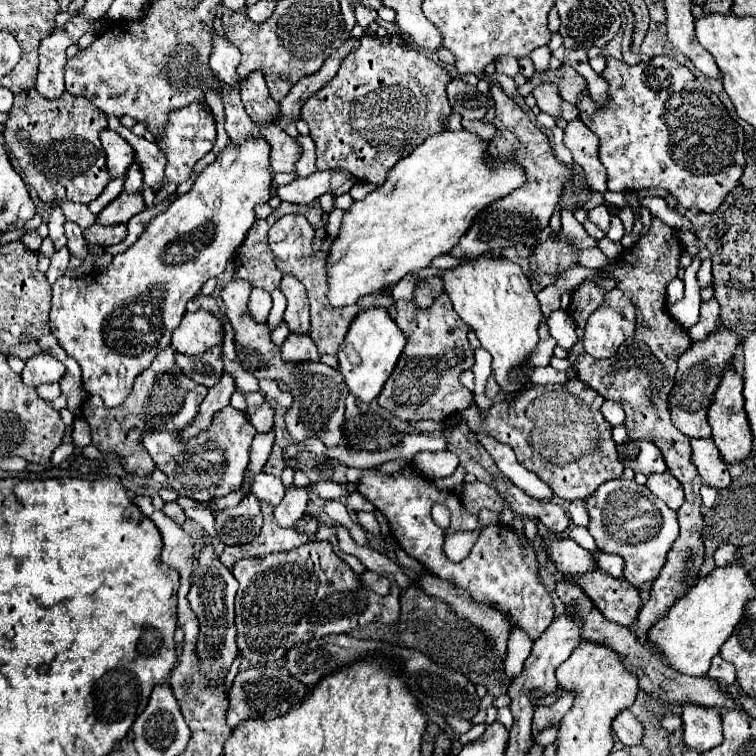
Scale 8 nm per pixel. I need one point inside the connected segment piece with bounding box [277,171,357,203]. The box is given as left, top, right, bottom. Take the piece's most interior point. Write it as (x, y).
(307, 190)

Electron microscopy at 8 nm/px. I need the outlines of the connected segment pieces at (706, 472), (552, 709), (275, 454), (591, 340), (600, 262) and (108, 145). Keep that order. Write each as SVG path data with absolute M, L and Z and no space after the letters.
M693 439L691 447L693 447L693 463L703 483L715 489L727 487L731 483L731 477L713 439Z
M561 691L553 705L537 707L535 709L535 717L533 717L533 733L537 735L541 729L545 729L549 725L557 725L563 719L563 715L571 709L573 695L575 693L571 693L571 691Z
M275 443L275 445L273 445L273 451L271 451L271 455L269 455L269 461L265 463L263 471L265 471L265 473L271 473L271 475L281 477L283 467L285 467L285 461L283 461L283 449Z
M613 289L605 293L603 305L587 319L583 331L585 351L597 359L611 357L619 345L633 335L635 307L623 291Z
M593 247L593 249L585 249L579 253L579 261L583 267L589 267L589 269L603 269L607 265L607 257L603 255L603 251L599 247Z
M103 129L99 137L103 143L105 155L107 155L107 169L109 169L111 177L125 177L127 169L131 167L131 163L135 159L133 147L129 143L125 143L125 139L119 133L115 133L111 129Z

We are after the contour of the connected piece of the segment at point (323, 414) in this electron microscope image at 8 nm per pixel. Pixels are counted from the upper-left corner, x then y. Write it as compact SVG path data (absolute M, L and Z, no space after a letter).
M231 279L221 289L221 299L225 305L225 313L229 319L229 325L233 329L233 343L237 359L241 361L243 369L251 373L257 379L273 379L277 383L285 383L289 393L293 395L293 405L287 409L287 431L295 443L303 443L309 437L321 439L327 447L337 447L343 441L343 411L345 411L345 399L349 395L347 385L343 383L343 377L337 369L327 367L323 363L303 361L303 363L285 363L281 359L281 347L271 341L271 329L269 323L255 321L249 315L249 295L253 291L253 285L245 279Z

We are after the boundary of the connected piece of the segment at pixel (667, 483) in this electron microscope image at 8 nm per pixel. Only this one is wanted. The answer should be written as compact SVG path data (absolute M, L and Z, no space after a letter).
M669 471L647 477L645 485L647 485L647 489L653 495L657 495L659 499L663 499L669 509L677 511L681 507L681 503L683 503L683 487L679 485L679 481Z

